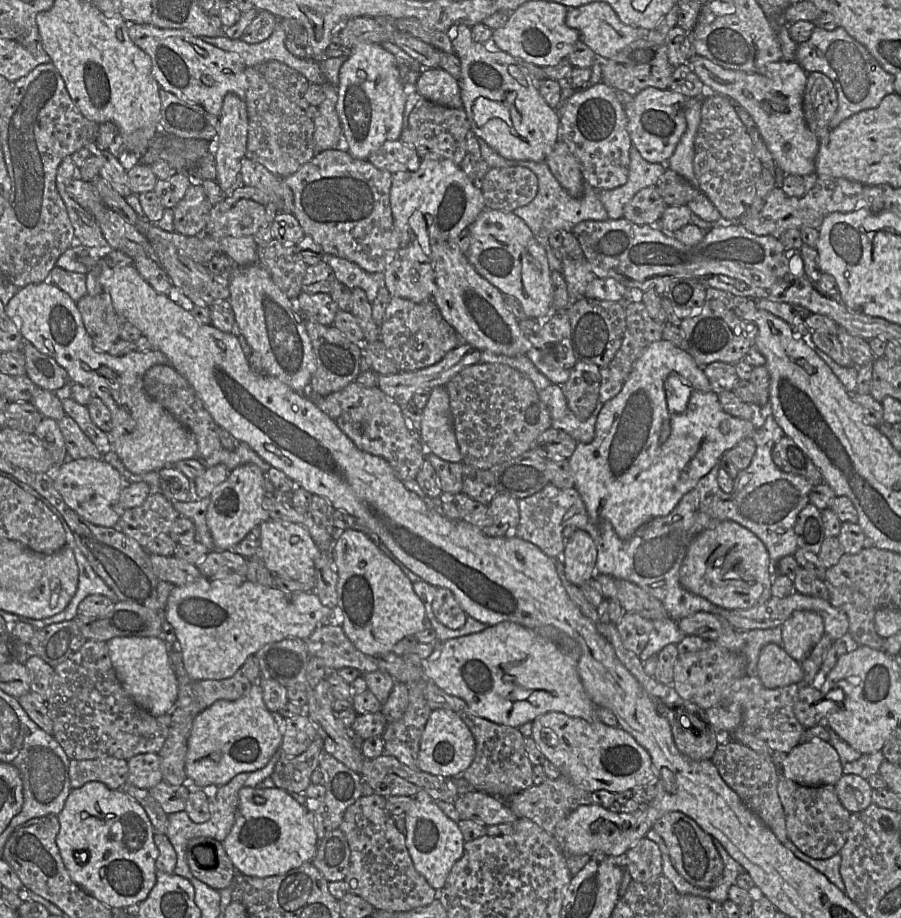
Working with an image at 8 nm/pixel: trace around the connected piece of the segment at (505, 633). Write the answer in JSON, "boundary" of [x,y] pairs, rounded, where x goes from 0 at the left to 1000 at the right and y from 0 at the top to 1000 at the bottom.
{"boundary":[[[556,678],[531,690],[489,700],[484,709],[467,720],[467,725],[471,739],[479,742],[494,755],[515,763],[525,778],[550,789],[574,793],[605,777],[616,775],[686,792],[687,788],[680,776],[661,769],[651,757],[640,731],[642,717],[642,705],[624,708],[590,685],[570,678]]]}

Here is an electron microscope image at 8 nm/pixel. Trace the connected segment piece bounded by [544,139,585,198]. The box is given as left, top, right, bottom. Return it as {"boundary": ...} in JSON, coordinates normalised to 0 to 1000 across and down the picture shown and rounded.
{"boundary":[[[619,151],[604,176],[633,214],[637,216],[645,215],[648,208],[649,196],[643,175],[636,167],[633,167],[628,156]]]}

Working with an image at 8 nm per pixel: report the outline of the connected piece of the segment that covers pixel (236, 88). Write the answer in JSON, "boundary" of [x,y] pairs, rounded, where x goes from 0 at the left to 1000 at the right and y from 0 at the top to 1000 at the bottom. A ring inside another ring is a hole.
{"boundary":[[[143,25],[142,36],[145,44],[166,62],[170,84],[182,99],[203,110],[223,114],[242,129],[253,101],[272,110],[274,72],[264,59],[229,47],[204,32],[180,32],[166,26]]]}

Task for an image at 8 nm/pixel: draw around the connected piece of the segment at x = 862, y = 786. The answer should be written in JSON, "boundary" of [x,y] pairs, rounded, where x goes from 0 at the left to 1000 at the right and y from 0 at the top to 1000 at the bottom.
{"boundary":[[[936,843],[927,854],[929,867],[945,887],[960,882],[968,874],[968,858],[963,851],[950,843]]]}

